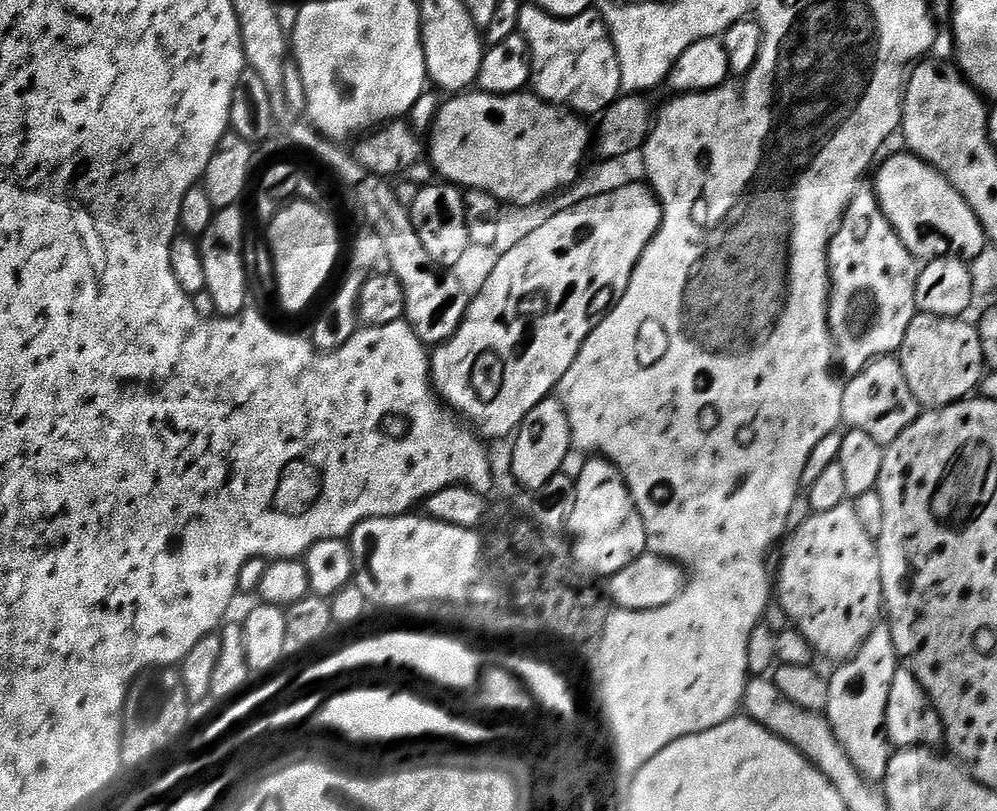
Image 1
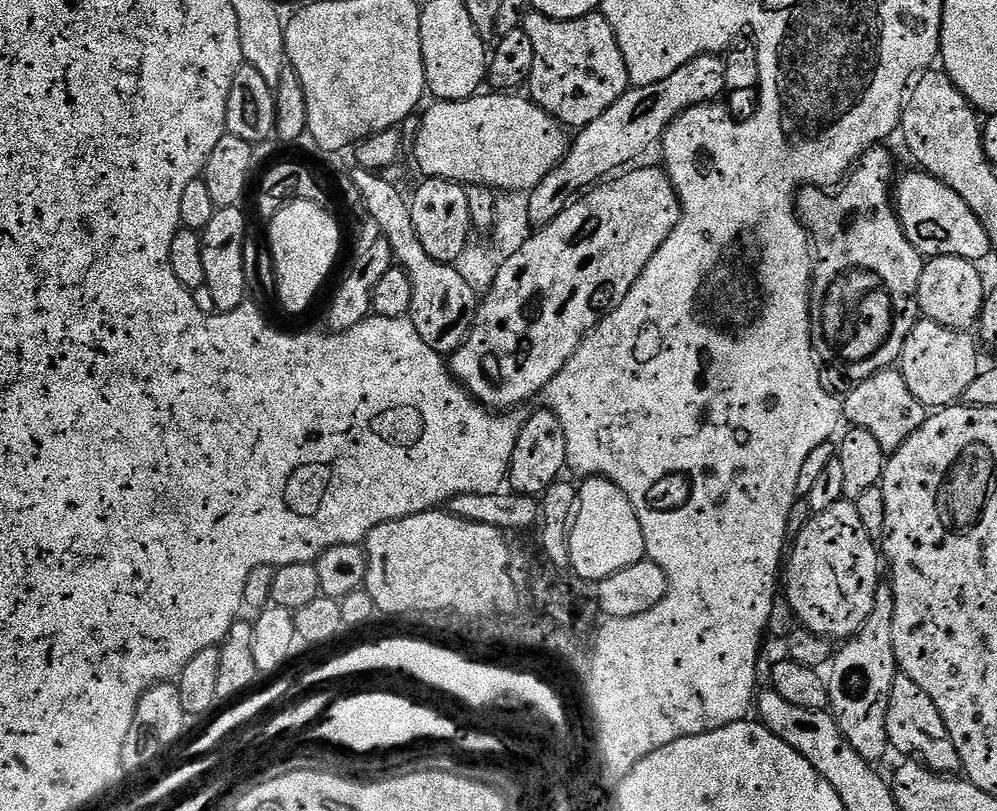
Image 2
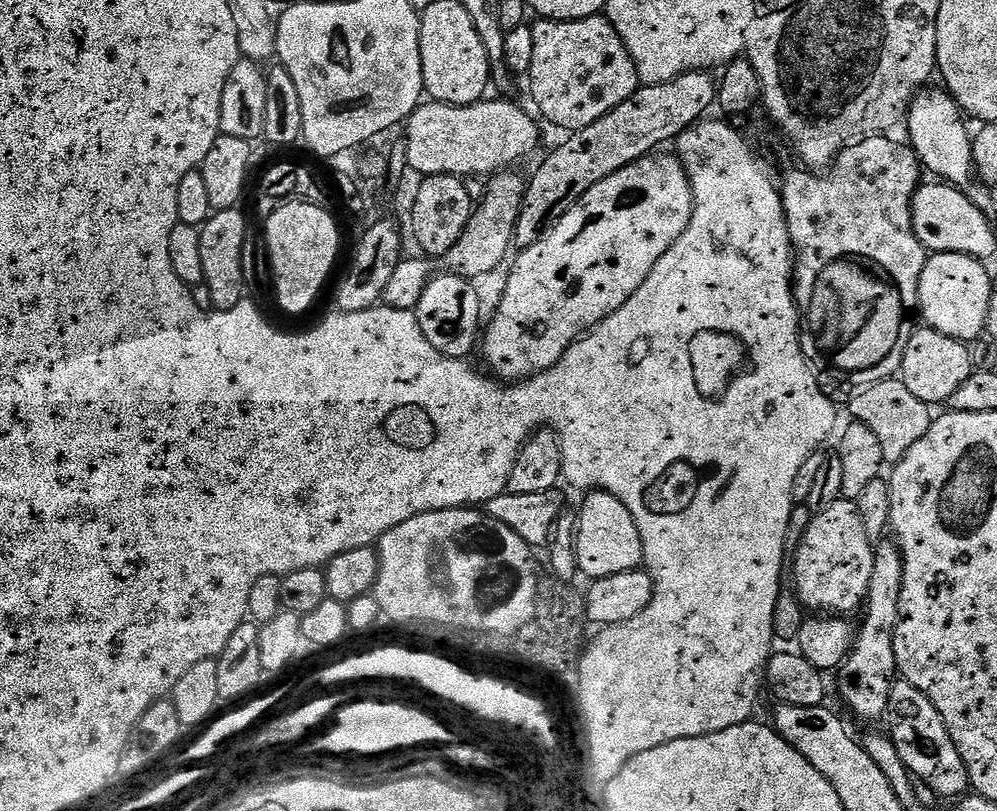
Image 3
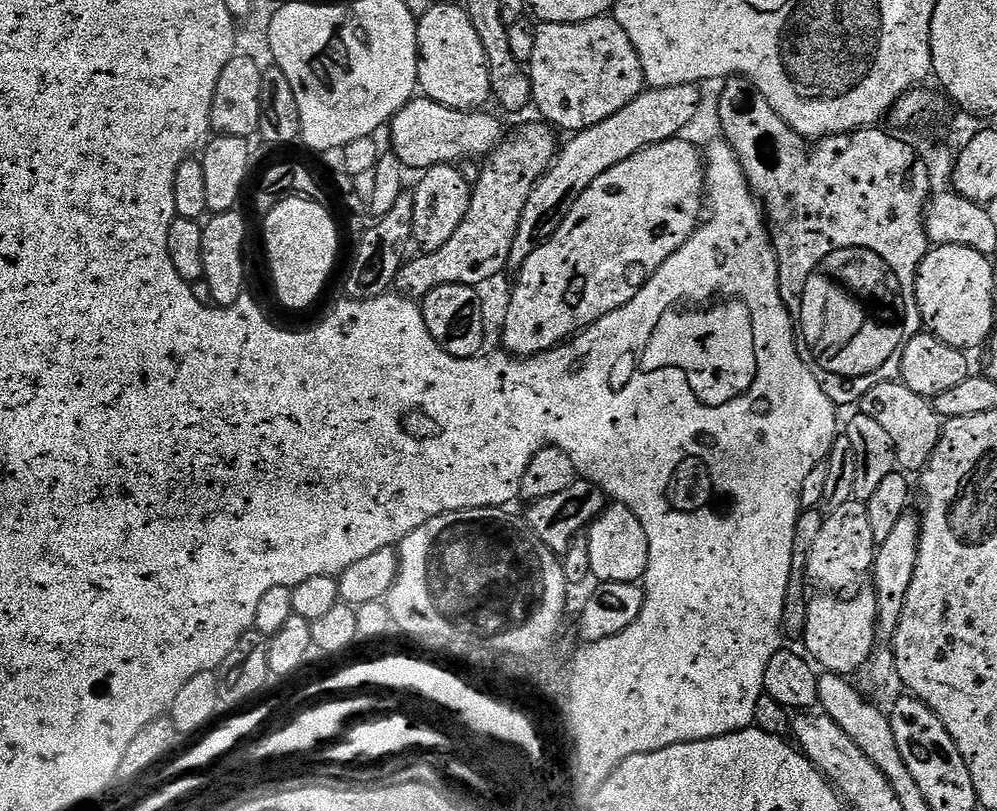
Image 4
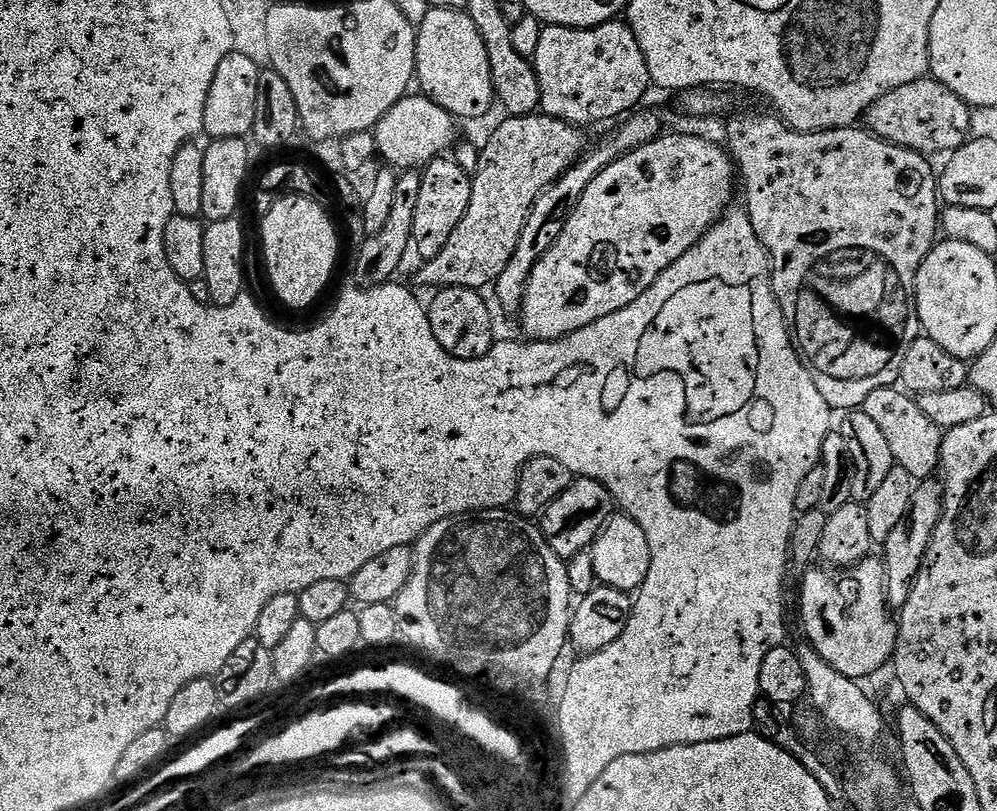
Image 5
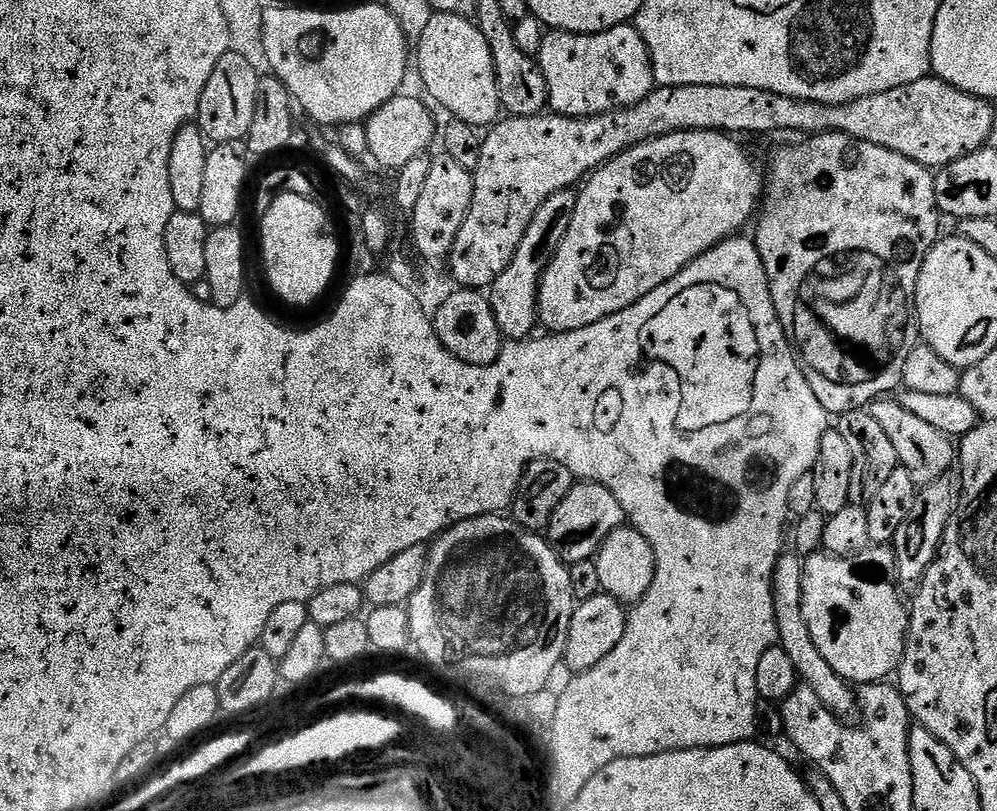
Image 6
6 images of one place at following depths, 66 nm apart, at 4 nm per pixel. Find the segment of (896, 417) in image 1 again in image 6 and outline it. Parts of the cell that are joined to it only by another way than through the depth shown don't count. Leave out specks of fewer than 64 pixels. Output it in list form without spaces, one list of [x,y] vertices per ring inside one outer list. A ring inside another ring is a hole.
[[[896,398],[874,400],[870,405],[870,411],[878,426],[886,430],[890,442],[894,442],[899,467],[905,468],[918,486],[934,482],[953,471],[958,460],[958,448],[953,437],[942,434],[942,430],[929,426],[922,418],[910,414],[910,410],[906,410]]]

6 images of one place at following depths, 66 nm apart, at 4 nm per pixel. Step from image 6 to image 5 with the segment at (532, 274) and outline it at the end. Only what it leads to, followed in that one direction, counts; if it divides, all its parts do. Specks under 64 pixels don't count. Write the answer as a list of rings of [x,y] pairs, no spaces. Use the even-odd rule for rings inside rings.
[[[633,111],[621,123],[625,124],[617,132],[610,133],[597,148],[589,147],[584,155],[576,161],[576,165],[570,170],[566,170],[566,174],[562,174],[562,178],[554,181],[534,202],[534,206],[530,210],[530,218],[526,218],[526,226],[518,238],[518,250],[514,250],[514,258],[510,258],[510,262],[506,262],[506,270],[502,270],[502,274],[496,279],[494,285],[496,300],[506,311],[512,312],[512,314],[519,313],[520,304],[524,300],[526,282],[530,278],[534,266],[548,253],[550,246],[554,246],[558,234],[562,234],[574,206],[578,206],[582,194],[586,194],[586,186],[590,186],[590,182],[594,182],[594,178],[598,178],[598,174],[602,174],[602,170],[606,170],[606,166],[613,164],[619,156],[646,146],[661,135],[659,114],[640,111]]]

